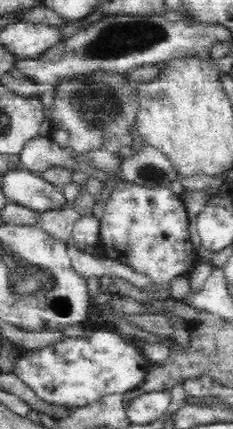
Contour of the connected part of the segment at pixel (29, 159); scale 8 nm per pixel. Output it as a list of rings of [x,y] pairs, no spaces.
[[[37,135],[25,141],[18,153],[18,167],[40,174],[56,162],[65,162],[66,152],[50,136]]]

